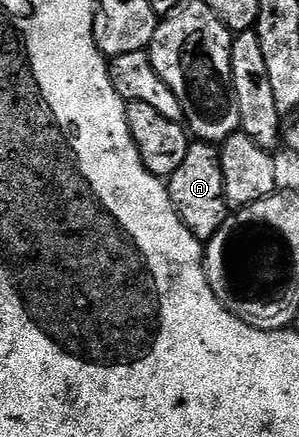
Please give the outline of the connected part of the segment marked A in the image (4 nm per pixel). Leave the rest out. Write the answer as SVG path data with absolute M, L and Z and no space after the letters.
M193 141L186 152L186 160L182 160L178 172L167 179L166 185L170 200L188 231L201 240L214 237L230 213L229 204L224 199L219 149L210 142Z

